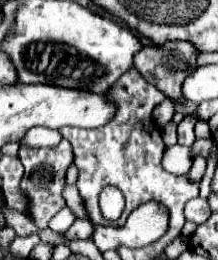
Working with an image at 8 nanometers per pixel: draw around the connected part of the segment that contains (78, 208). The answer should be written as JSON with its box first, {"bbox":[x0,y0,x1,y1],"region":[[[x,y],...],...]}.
{"bbox":[62,184,88,220],"region":[[[66,184],[64,190],[62,190],[62,196],[64,196],[64,200],[66,200],[66,206],[76,214],[76,218],[86,218],[86,220],[88,220],[88,216],[86,216],[86,212],[84,212],[84,204],[82,204],[82,200],[80,200],[80,194],[78,194],[78,188],[76,188],[76,186]]]}

